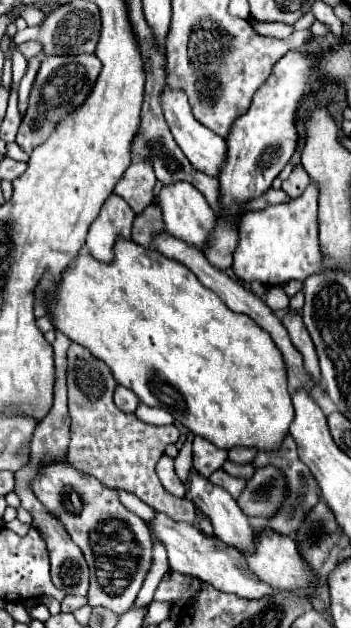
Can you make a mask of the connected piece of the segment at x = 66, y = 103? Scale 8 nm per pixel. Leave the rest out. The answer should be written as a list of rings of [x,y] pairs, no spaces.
[[[80,53],[80,55],[46,55],[42,59],[34,87],[30,91],[28,111],[22,119],[18,135],[16,135],[16,143],[20,145],[20,149],[24,153],[30,155],[30,151],[34,147],[38,147],[40,143],[44,143],[44,139],[48,139],[48,135],[54,131],[56,123],[64,117],[64,113],[70,113],[76,107],[80,107],[80,103],[84,103],[84,99],[92,91],[92,85],[96,83],[100,69],[102,69],[102,63],[98,61],[96,55],[84,55],[84,53]]]

